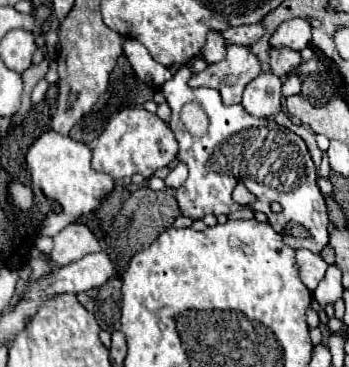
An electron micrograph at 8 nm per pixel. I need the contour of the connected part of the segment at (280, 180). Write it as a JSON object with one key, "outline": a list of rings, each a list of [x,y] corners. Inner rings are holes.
{"outline":[[[181,67],[171,81],[161,87],[161,93],[167,97],[171,107],[171,129],[179,141],[179,157],[189,167],[187,181],[177,189],[177,201],[181,213],[191,219],[201,219],[207,213],[229,215],[239,205],[231,199],[231,191],[237,181],[243,181],[247,189],[257,197],[257,203],[251,205],[255,211],[271,213],[269,203],[277,201],[281,205],[281,219],[277,225],[299,223],[305,227],[311,241],[285,241],[293,249],[309,249],[321,253],[329,243],[329,217],[325,207],[325,197],[317,185],[317,171],[307,151],[305,141],[291,133],[287,127],[279,125],[275,119],[259,119],[249,115],[241,105],[227,107],[221,103],[221,93],[211,87],[191,89],[187,81],[193,77],[191,67]],[[199,99],[205,113],[209,115],[209,131],[205,137],[193,137],[179,119],[179,111],[185,101]],[[321,223],[325,229],[317,231],[315,225]]]}

